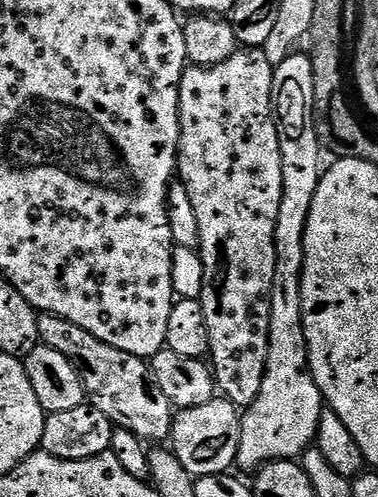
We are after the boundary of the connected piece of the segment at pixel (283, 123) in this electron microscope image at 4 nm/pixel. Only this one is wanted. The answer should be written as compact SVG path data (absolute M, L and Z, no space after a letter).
M292 52L279 65L274 66L275 78L271 103L275 114L275 126L281 143L281 167L283 168L283 194L281 211L277 211L275 250L277 263L273 271L273 291L269 311L269 359L265 367L265 379L261 379L261 391L251 405L242 410L239 422L239 446L235 456L238 468L258 471L270 461L289 461L302 458L312 448L325 402L309 367L309 351L305 343L305 323L301 315L301 275L305 263L305 223L309 219L309 207L313 207L313 195L317 195L321 165L321 146L315 130L313 107L313 63L306 52Z

